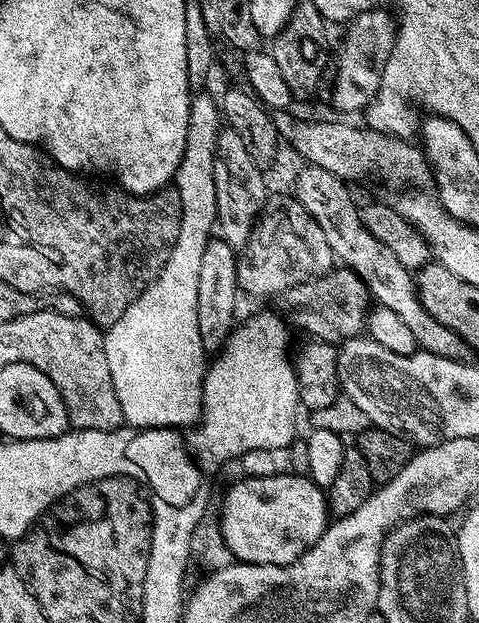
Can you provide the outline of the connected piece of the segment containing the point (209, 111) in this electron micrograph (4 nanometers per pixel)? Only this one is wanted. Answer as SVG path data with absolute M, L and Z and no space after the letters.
M209 92L195 93L190 99L188 112L188 136L184 144L184 156L180 168L174 173L176 187L182 205L180 236L171 248L164 268L160 270L145 292L138 297L104 334L108 372L112 372L112 384L120 400L122 417L134 428L183 428L193 427L202 413L202 381L206 375L208 352L200 344L200 328L196 324L196 288L200 281L200 259L204 248L216 230L216 186L213 183L213 164L217 152L218 135L224 126L219 103Z

